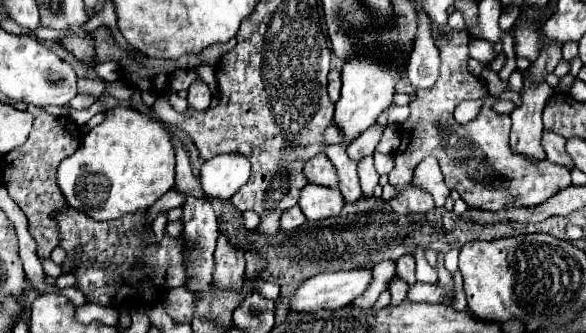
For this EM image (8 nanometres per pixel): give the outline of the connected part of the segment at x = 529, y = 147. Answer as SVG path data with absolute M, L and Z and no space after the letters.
M524 79L524 87L520 91L522 105L510 113L510 147L514 149L514 153L530 159L546 159L546 153L542 149L542 109L550 95L554 95L554 89L548 83L534 85L532 79Z

